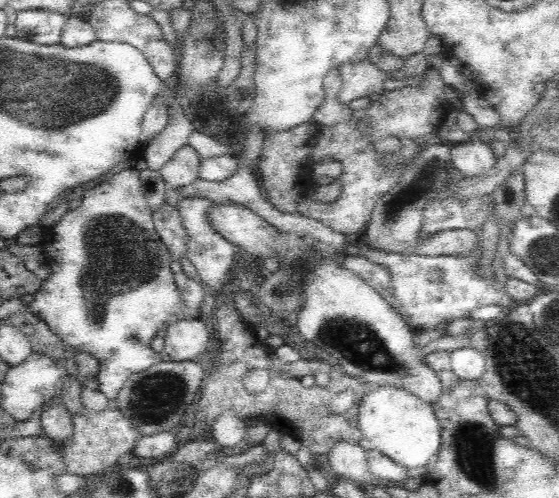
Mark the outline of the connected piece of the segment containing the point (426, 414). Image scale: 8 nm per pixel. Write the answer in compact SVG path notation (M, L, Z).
M372 385L372 391L358 401L358 405L358 425L362 435L394 463L404 465L406 469L420 469L438 455L442 447L442 429L432 405L394 385Z

